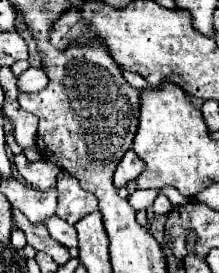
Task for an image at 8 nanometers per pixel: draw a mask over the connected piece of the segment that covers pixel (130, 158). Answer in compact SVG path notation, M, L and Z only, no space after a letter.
M128 150L114 172L114 186L116 188L126 186L130 180L136 180L142 170L144 170L144 162L138 158L134 150Z

